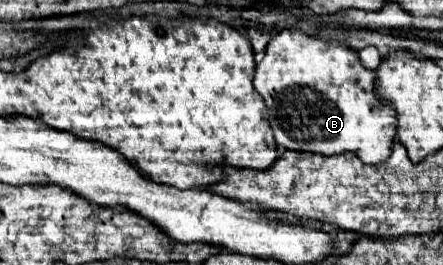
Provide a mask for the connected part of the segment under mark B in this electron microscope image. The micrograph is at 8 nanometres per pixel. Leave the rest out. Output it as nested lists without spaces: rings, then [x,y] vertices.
[[[297,29],[277,33],[255,71],[255,89],[265,99],[277,145],[289,151],[319,155],[355,153],[363,163],[377,165],[391,155],[397,115],[375,91],[375,71],[361,65],[357,51],[339,41],[311,37]]]

